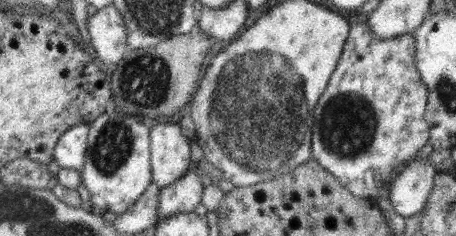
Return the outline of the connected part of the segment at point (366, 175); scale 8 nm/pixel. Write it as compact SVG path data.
M361 17L358 22L354 22L350 25L350 31L344 44L340 59L336 65L336 71L332 73L332 79L328 81L328 85L324 90L324 93L320 96L318 103L314 110L314 125L311 135L311 157L316 160L326 171L329 171L334 177L340 180L340 183L344 185L350 193L353 193L356 197L376 199L378 192L390 184L393 176L395 175L394 169L398 165L418 156L418 151L426 145L429 141L429 125L424 119L424 112L427 108L428 88L426 84L420 79L420 75L415 67L415 39L413 35L404 33L395 38L386 38L381 40L377 38L373 31L369 28L365 17Z

